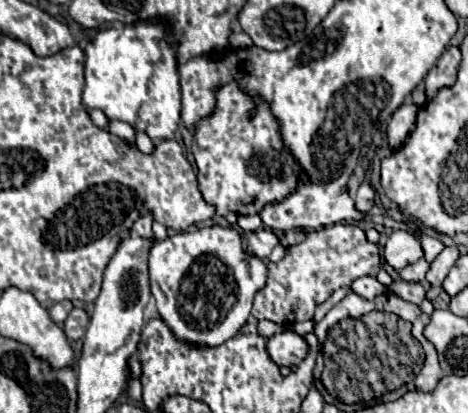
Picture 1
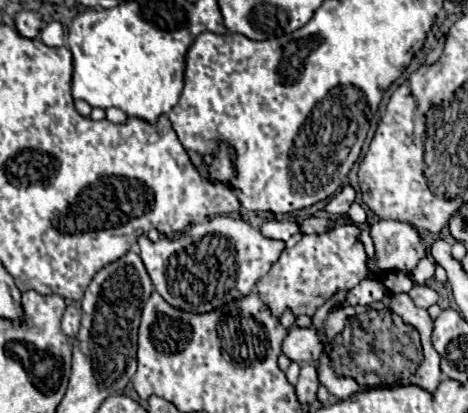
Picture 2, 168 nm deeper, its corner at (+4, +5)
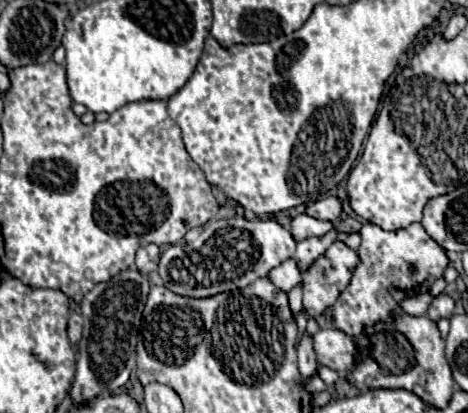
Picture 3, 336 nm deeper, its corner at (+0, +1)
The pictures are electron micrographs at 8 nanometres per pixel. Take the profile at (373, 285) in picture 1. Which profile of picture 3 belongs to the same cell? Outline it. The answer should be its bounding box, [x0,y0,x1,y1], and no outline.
[400,293,432,315]

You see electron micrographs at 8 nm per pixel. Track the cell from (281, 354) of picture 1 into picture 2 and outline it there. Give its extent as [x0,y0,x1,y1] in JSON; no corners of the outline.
[282,327,324,363]

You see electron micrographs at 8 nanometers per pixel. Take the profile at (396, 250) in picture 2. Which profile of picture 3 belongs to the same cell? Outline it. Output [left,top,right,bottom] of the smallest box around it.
[330,223,448,337]

